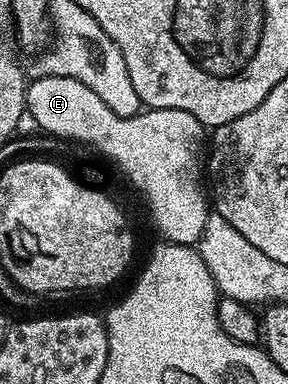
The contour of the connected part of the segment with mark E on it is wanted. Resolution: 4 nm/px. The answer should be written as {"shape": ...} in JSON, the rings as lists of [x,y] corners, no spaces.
{"shape":[[[62,76],[33,77],[26,86],[26,110],[34,116],[37,127],[45,135],[79,142],[91,148],[97,155],[105,154],[112,162],[120,165],[120,170],[136,185],[136,190],[148,201],[156,226],[165,234],[169,243],[178,246],[195,247],[202,232],[210,225],[210,198],[206,186],[200,183],[206,174],[206,127],[185,110],[145,109],[132,118],[118,116],[98,96],[90,92],[86,84]]]}

